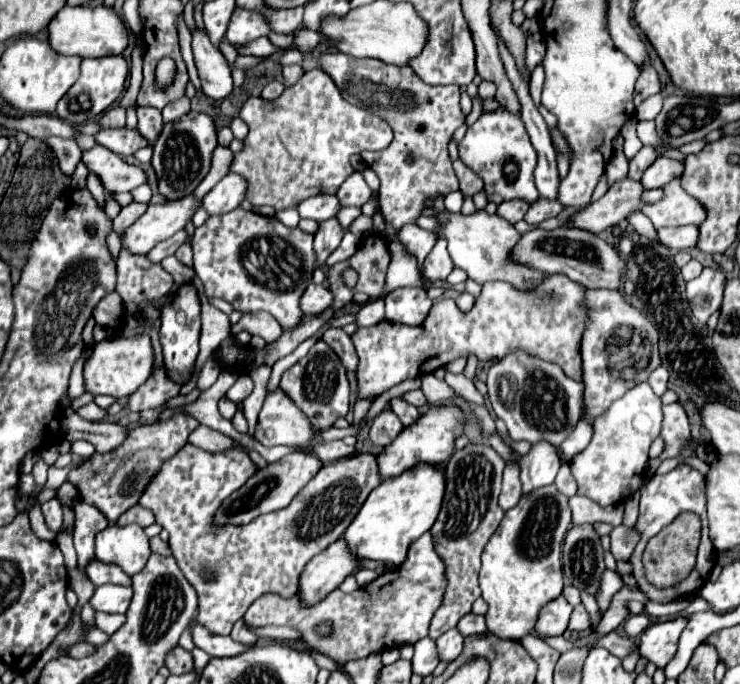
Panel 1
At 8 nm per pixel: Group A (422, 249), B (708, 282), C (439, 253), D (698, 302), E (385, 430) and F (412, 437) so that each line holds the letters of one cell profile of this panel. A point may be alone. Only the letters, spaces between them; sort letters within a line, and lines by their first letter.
A
B D
C
E
F

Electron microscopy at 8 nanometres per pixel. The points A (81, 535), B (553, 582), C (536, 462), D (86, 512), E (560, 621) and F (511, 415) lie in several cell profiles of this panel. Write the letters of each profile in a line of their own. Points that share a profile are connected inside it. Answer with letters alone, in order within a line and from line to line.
A D
B
C
E
F

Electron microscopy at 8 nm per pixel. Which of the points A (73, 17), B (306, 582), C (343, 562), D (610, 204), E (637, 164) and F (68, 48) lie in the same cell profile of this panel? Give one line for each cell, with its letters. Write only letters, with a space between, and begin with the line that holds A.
A F
B C
D
E

